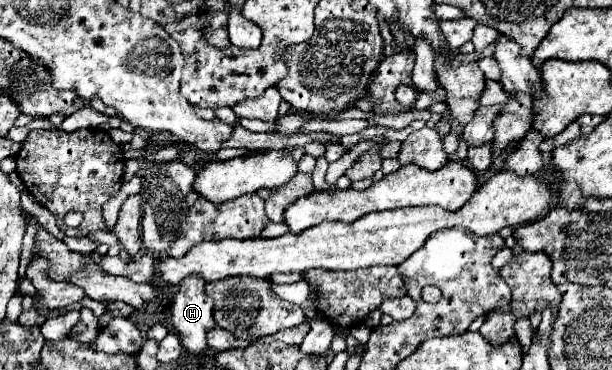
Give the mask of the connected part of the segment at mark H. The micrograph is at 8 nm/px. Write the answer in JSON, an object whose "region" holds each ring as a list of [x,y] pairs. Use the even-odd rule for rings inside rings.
{"region":[[[185,277],[171,303],[171,325],[189,353],[205,353],[205,333],[215,327],[213,299],[207,297],[205,285],[207,281],[201,281],[201,277]]]}

